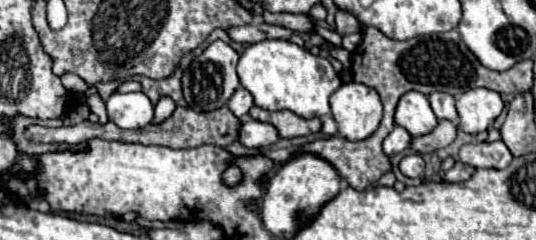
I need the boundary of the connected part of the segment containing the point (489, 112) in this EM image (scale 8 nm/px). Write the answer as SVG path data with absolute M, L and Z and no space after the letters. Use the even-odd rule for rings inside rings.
M478 88L468 90L456 100L456 110L460 116L460 130L466 134L486 132L494 120L504 110L504 102L498 92Z

